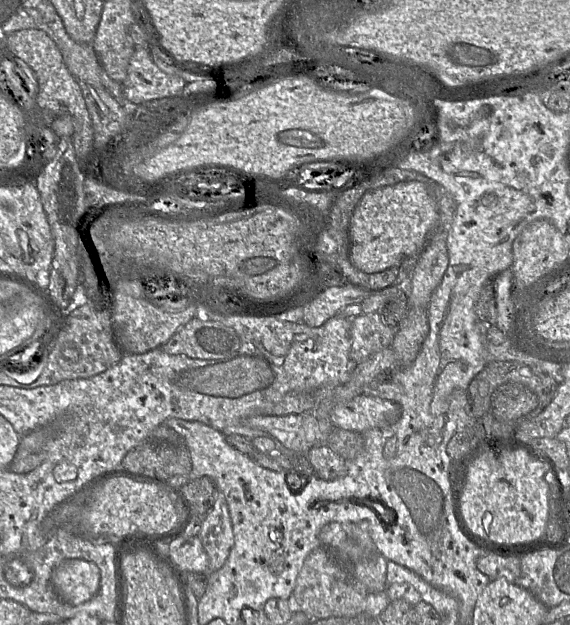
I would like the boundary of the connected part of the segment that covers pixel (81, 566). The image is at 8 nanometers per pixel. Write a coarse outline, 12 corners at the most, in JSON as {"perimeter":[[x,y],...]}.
{"perimeter":[[68,559],[52,572],[59,598],[72,606],[91,600],[100,570]]}

